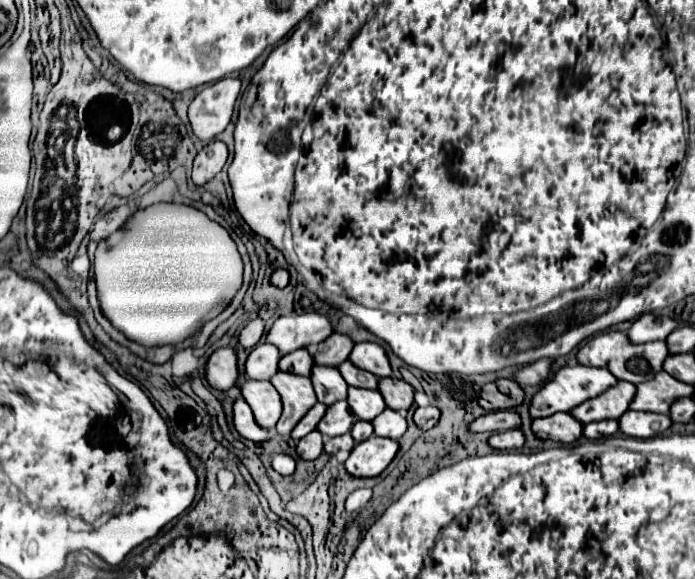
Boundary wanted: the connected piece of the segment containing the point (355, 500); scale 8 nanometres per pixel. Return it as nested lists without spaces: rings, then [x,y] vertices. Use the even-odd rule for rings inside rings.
[[[357,489],[357,491],[353,491],[351,497],[347,497],[347,503],[345,503],[347,513],[359,511],[369,499],[371,499],[371,489]]]

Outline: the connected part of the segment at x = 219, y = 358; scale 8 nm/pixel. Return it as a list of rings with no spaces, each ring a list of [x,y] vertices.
[[[223,347],[211,353],[205,365],[205,379],[217,391],[229,391],[237,381],[235,349]]]

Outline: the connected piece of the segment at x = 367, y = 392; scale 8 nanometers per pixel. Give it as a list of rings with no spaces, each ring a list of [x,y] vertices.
[[[349,387],[347,403],[353,409],[353,413],[363,421],[373,421],[385,409],[385,401],[383,401],[381,393],[371,391],[371,389]]]

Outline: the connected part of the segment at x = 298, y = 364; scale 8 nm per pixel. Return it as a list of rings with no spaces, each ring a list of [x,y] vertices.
[[[297,349],[297,351],[287,353],[279,359],[279,369],[287,371],[287,373],[309,377],[311,367],[313,367],[313,357],[307,349]]]

